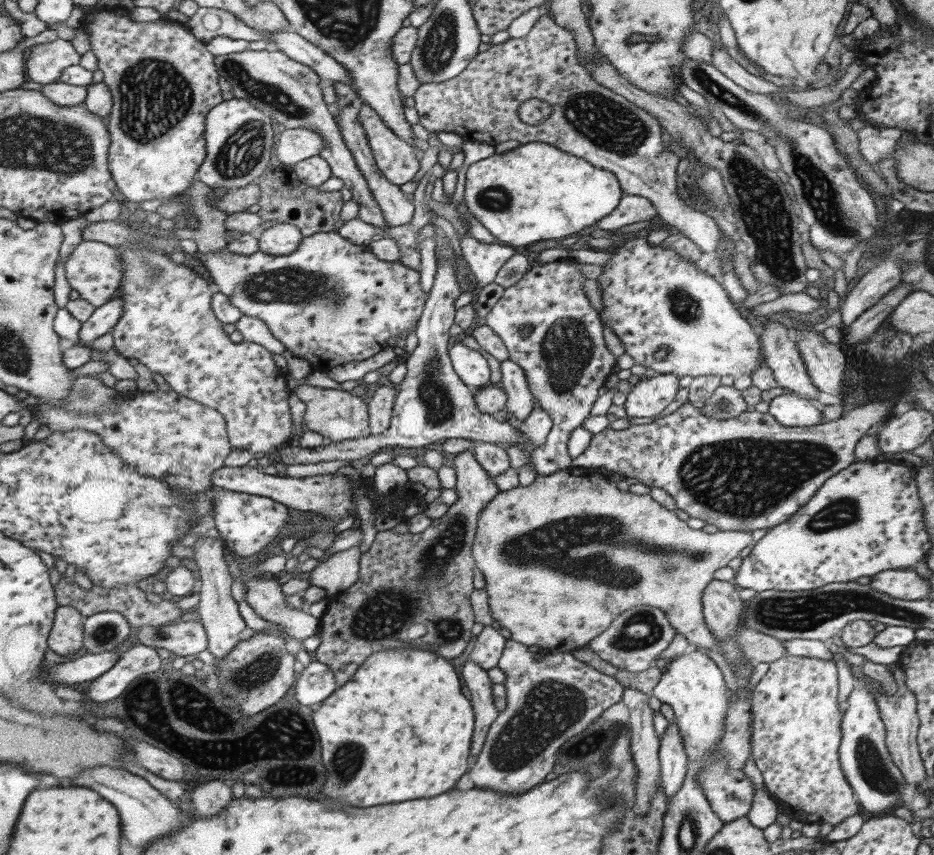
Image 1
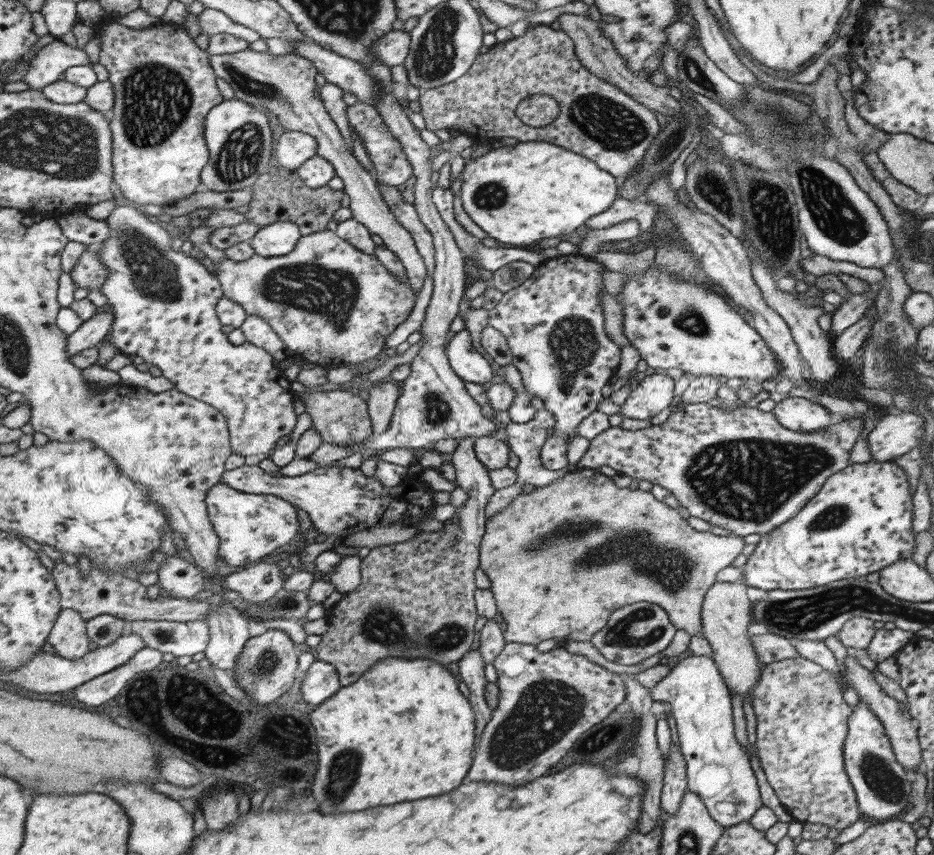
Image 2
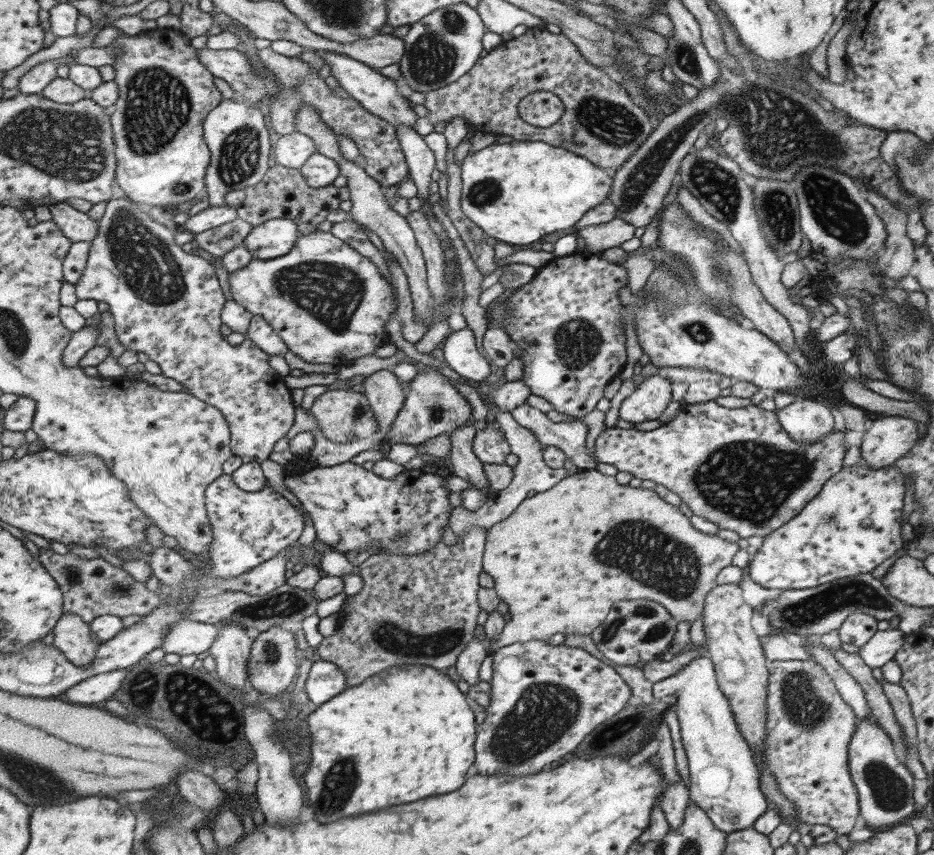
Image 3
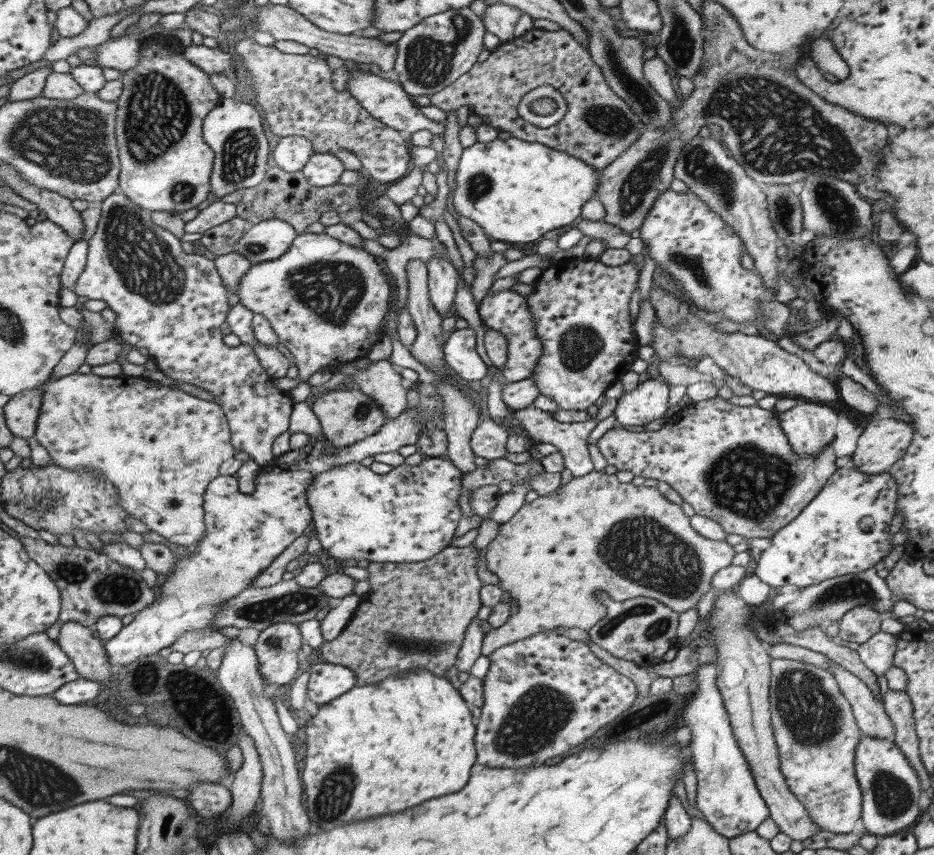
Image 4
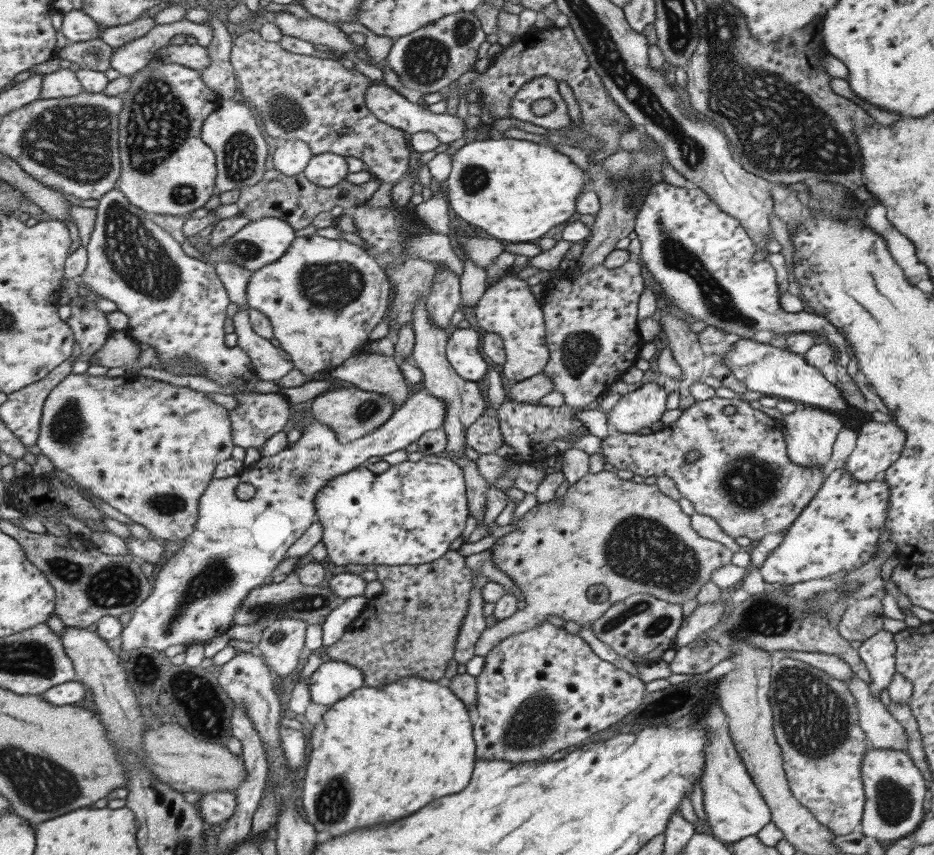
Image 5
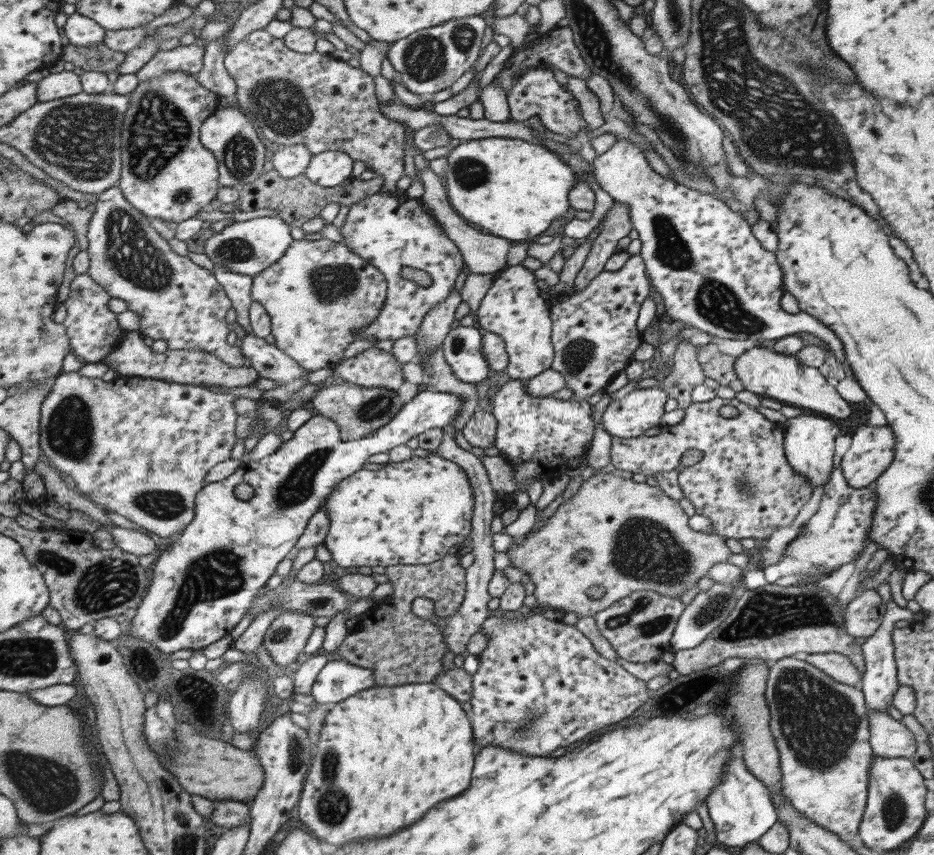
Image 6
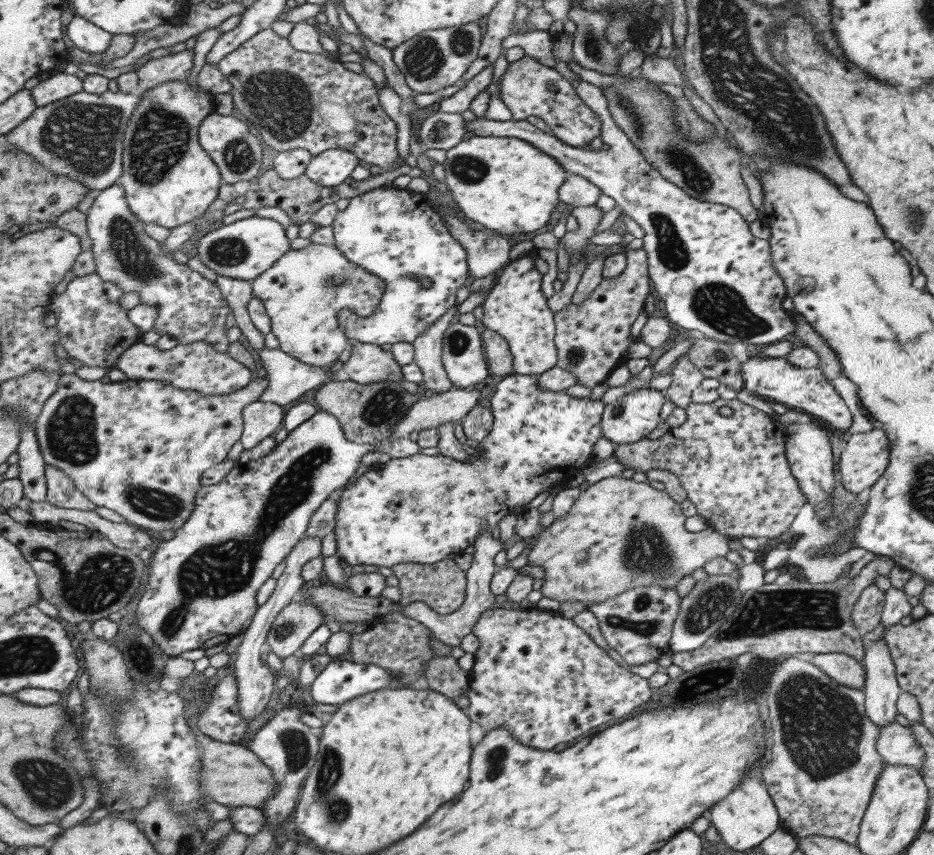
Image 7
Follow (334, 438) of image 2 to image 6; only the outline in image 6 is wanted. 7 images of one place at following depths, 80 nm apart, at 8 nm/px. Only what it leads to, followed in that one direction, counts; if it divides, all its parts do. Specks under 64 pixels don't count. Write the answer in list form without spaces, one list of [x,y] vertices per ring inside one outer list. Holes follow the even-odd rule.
[[[348,381],[317,390],[310,401],[316,414],[322,414],[338,424],[345,442],[365,438],[388,425],[404,405],[396,390],[381,386],[367,388]]]

